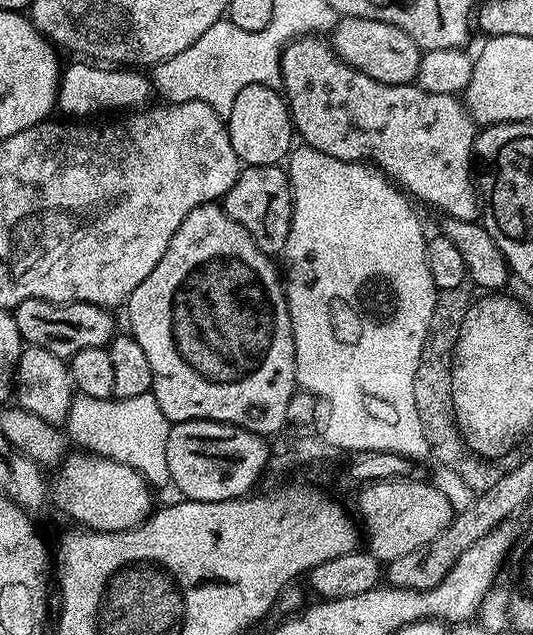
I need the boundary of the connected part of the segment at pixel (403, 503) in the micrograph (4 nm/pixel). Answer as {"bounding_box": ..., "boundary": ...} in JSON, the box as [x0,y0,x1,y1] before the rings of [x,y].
{"bounding_box":[356,478,455,561],"boundary":[[[403,478],[403,479],[391,479],[391,480],[379,480],[377,482],[366,482],[361,492],[357,495],[357,511],[356,514],[359,516],[360,526],[363,528],[363,539],[365,539],[369,544],[367,544],[367,550],[369,554],[374,555],[376,559],[382,561],[388,561],[394,559],[395,557],[403,557],[403,553],[411,553],[411,549],[419,549],[419,545],[427,545],[431,542],[434,537],[436,537],[449,522],[453,520],[455,514],[455,508],[447,501],[447,497],[443,493],[439,493],[439,489],[433,486],[432,482],[425,481],[425,483],[419,483],[416,478]]]}

